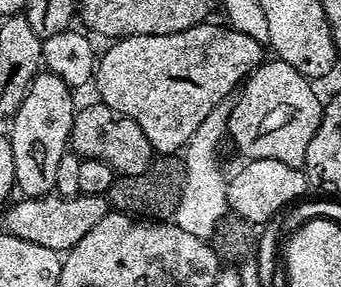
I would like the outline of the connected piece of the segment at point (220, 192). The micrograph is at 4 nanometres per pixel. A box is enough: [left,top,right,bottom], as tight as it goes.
[175,100,232,240]

